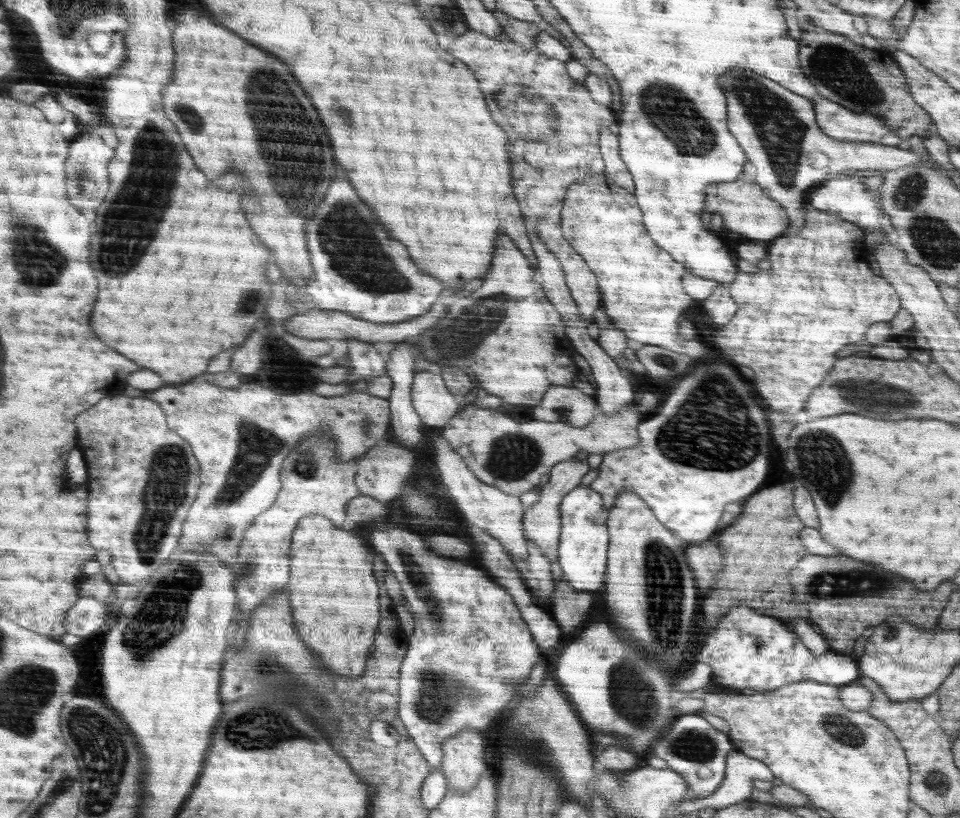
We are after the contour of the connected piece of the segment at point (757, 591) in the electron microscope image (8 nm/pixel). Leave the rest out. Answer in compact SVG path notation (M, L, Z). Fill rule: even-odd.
M776 484L774 488L766 488L760 490L760 494L752 495L736 522L723 530L724 538L720 538L718 546L726 550L724 558L728 558L728 570L724 570L720 582L716 583L716 590L712 590L702 604L707 628L716 628L718 620L738 606L746 606L787 625L790 620L807 620L811 617L807 607L796 602L796 594L788 580L788 572L796 568L798 560L808 554L800 542L800 530L804 524L794 506L795 495L790 485Z

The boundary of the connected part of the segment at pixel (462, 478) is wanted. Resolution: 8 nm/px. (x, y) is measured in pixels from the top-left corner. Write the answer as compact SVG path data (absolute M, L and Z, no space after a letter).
M440 428L427 430L434 446L434 467L440 475L442 484L448 488L450 498L456 502L460 514L464 515L466 521L482 528L492 538L496 538L511 558L526 560L528 558L528 545L523 531L525 510L520 497L506 494L494 486L478 480L465 466L462 456L450 448L448 440L442 436Z

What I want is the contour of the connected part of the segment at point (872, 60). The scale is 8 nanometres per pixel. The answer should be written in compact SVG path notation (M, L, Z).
M808 20L802 22L800 30L800 64L804 76L820 95L856 114L876 116L900 140L908 140L910 136L924 139L936 134L934 121L908 92L906 75L890 52L854 44L846 36L820 28Z

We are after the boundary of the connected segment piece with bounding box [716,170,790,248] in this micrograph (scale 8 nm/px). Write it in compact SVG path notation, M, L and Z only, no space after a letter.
M744 170L744 174L740 174L740 178L736 178L736 182L720 182L716 198L718 198L716 212L722 218L724 228L734 234L740 234L756 244L762 242L764 248L768 248L768 244L772 240L780 238L790 224L786 210L778 202L774 202L772 197L764 192L764 188L756 184L754 176L750 176L746 170Z

